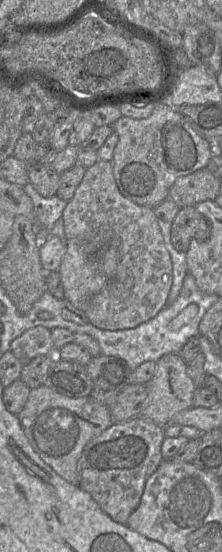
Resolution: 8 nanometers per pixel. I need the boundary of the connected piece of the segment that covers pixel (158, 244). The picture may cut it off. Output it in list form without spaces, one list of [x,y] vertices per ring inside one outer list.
[[[99,160],[94,165],[86,169],[82,181],[75,190],[73,198],[67,202],[62,216],[65,230],[64,241],[77,240],[77,242],[83,246],[87,256],[98,265],[99,269],[105,274],[107,278],[104,287],[97,294],[92,296],[92,298],[87,302],[87,309],[84,311],[84,314],[89,323],[99,329],[110,331],[132,329],[154,318],[165,307],[165,303],[173,283],[173,264],[171,255],[167,250],[163,240],[158,218],[155,215],[154,208],[139,205],[125,197],[120,192],[114,177],[113,165],[111,161]]]

